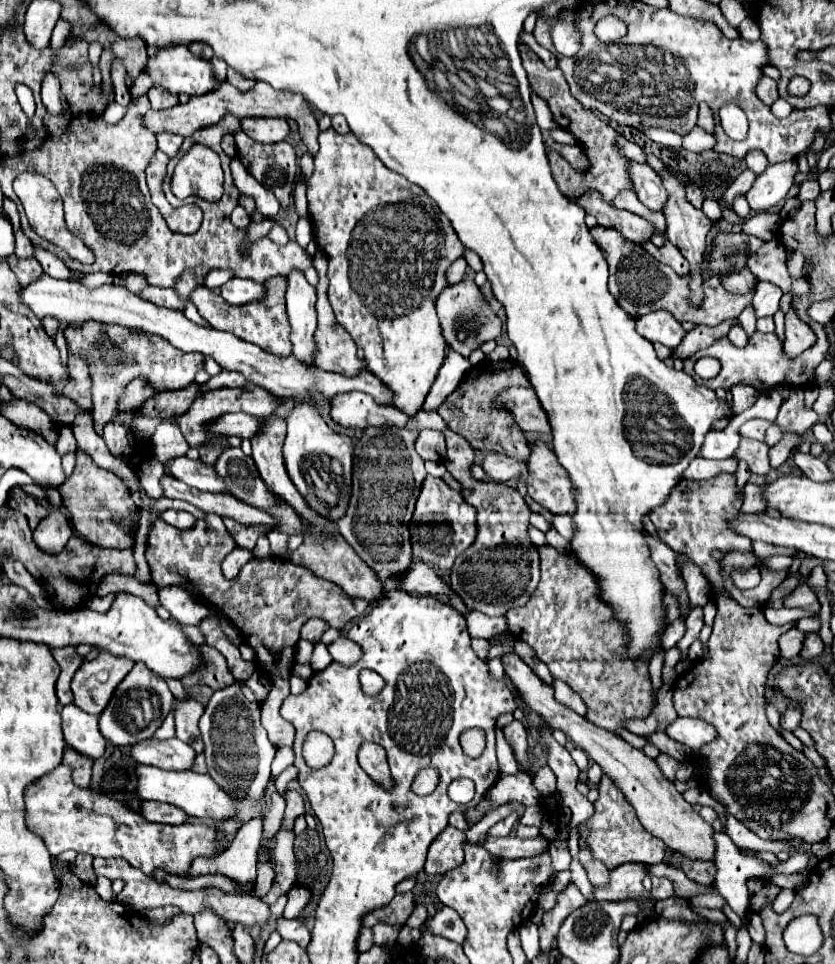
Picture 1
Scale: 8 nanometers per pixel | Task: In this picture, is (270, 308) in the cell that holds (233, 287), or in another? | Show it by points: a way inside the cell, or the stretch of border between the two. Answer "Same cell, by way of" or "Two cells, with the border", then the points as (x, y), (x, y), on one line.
Two cells, with the border (220, 294), (229, 305), (243, 306), (245, 303), (261, 301), (265, 297), (266, 288), (264, 284)

